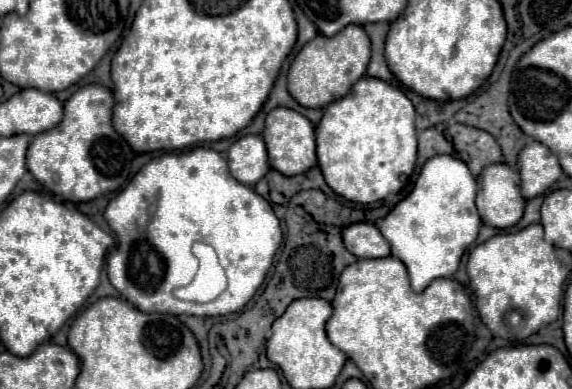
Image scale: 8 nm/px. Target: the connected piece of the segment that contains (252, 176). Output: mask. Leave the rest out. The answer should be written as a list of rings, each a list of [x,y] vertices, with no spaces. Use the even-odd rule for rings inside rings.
[[[242,136],[228,150],[228,170],[238,182],[254,186],[268,170],[268,154],[262,136]]]

